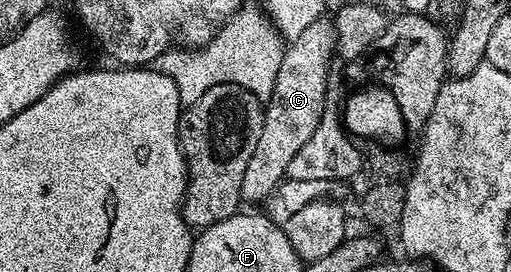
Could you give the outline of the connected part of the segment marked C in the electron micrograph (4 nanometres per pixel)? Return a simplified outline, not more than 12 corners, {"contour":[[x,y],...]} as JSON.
{"contour":[[333,24],[287,42],[242,203],[285,181],[327,105]]}

